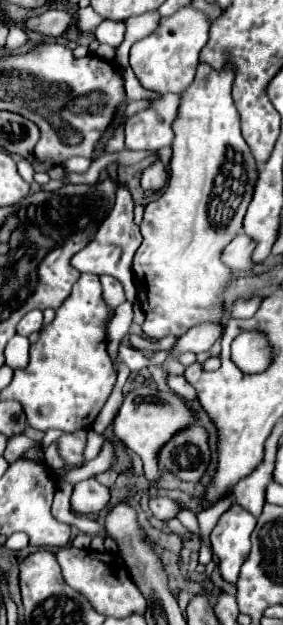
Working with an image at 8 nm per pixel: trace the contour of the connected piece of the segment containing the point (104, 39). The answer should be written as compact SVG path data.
M104 20L100 22L100 26L96 28L94 36L100 44L110 44L110 46L120 46L124 39L124 22L114 22L114 20Z

